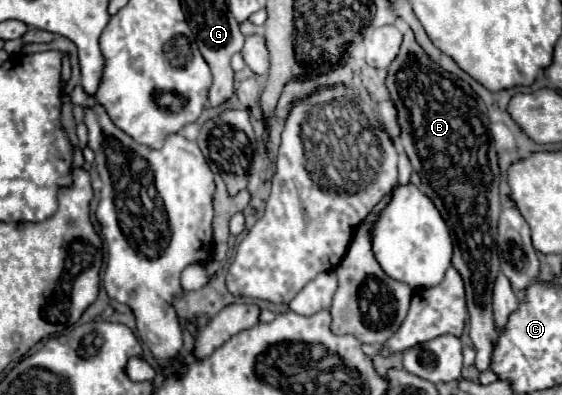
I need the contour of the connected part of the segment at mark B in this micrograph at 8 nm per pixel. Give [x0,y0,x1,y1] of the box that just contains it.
[385,29,501,371]

